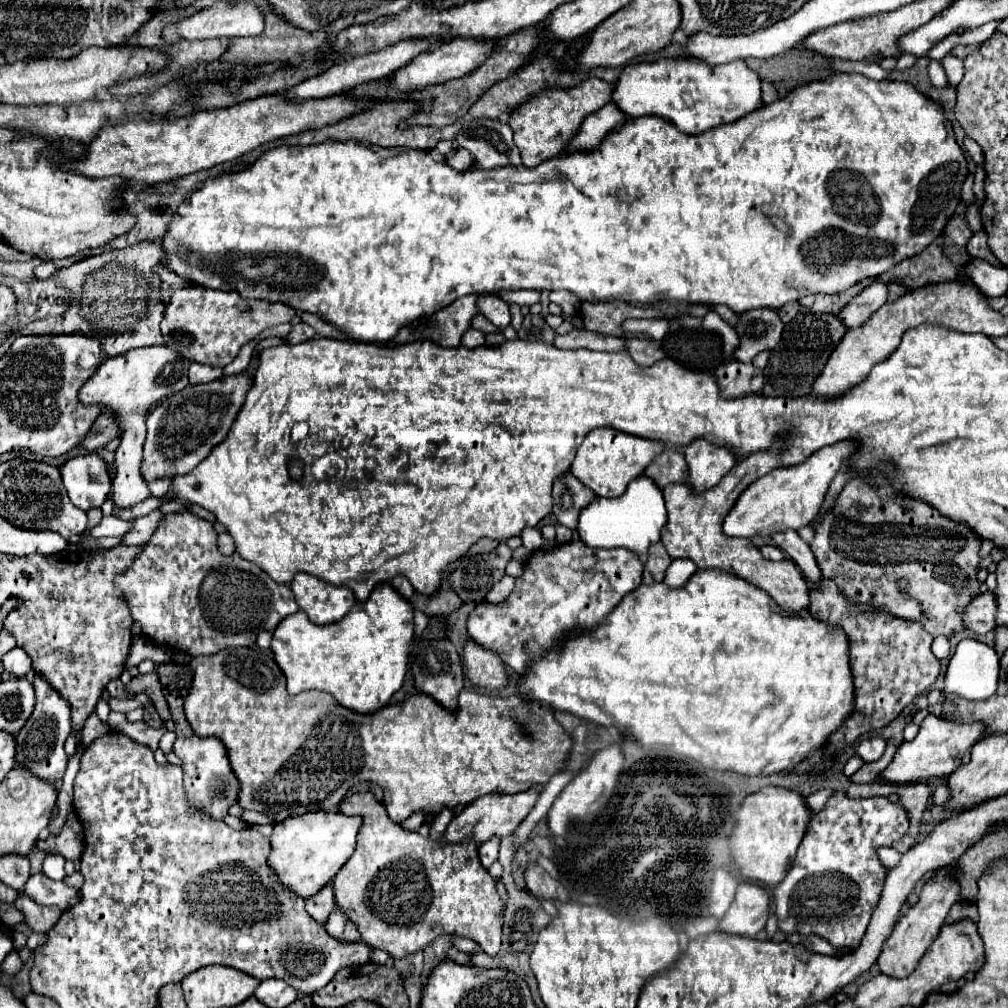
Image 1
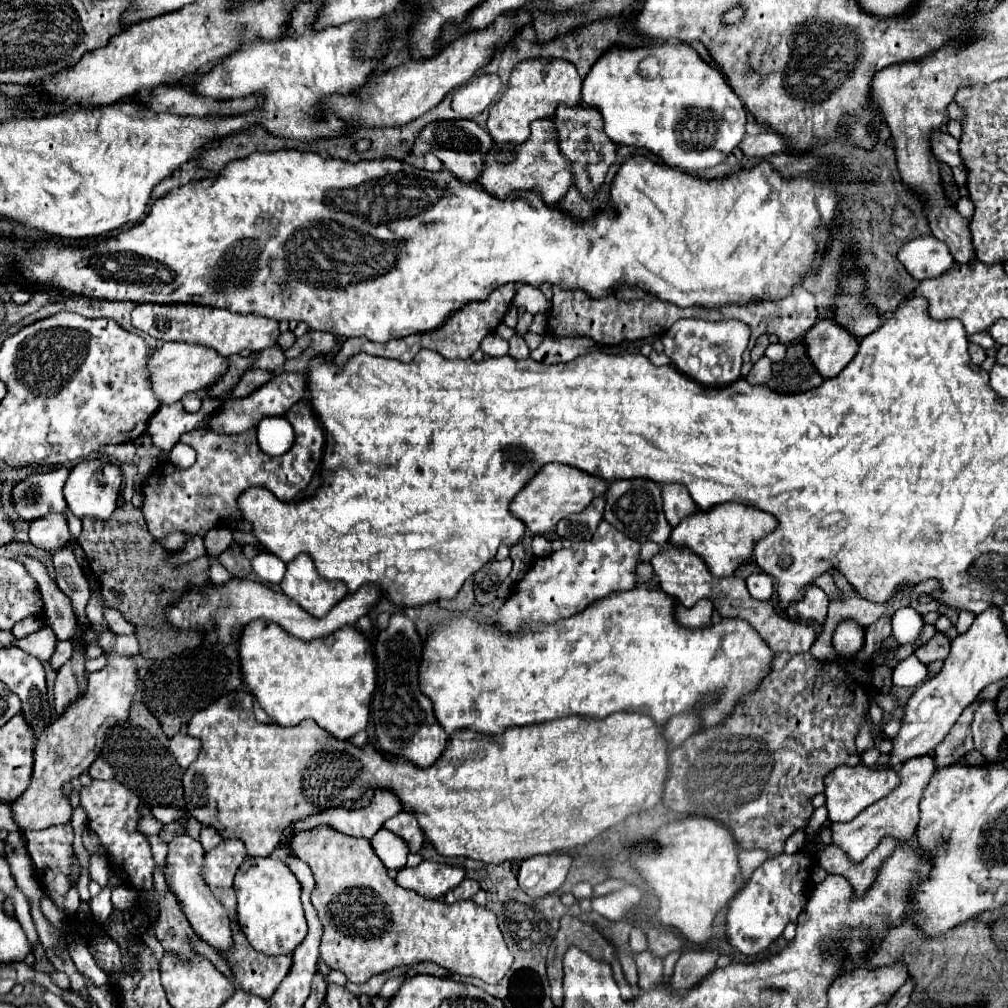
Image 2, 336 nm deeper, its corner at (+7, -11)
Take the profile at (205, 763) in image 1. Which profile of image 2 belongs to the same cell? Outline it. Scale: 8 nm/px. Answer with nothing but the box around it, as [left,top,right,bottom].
[169,734,201,770]

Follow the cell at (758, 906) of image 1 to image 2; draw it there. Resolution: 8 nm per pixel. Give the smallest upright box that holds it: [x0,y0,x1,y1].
[673,950,721,986]

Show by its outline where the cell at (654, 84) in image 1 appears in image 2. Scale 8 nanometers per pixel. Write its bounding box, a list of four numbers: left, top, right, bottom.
[583,44,745,172]

